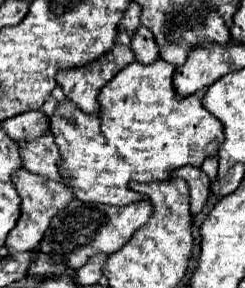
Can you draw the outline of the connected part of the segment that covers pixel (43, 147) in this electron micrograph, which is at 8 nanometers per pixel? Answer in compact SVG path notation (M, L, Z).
M45 135L35 141L21 141L21 159L23 167L31 173L43 175L47 179L59 179L61 183L69 183L63 175L59 175L59 149L53 143L53 135Z

